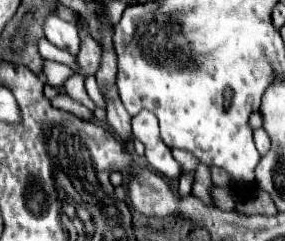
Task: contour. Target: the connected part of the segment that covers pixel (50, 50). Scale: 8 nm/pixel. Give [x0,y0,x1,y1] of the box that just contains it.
[39,37,77,71]

